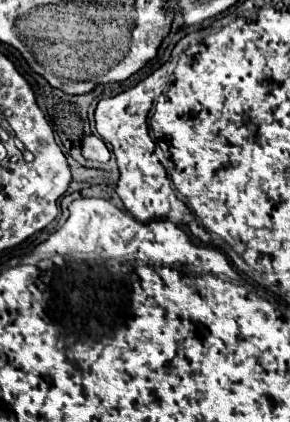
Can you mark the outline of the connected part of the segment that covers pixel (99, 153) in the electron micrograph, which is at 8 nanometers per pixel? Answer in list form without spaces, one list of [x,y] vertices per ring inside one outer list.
[[[86,136],[82,140],[80,150],[86,160],[92,160],[92,162],[108,162],[110,160],[110,150],[104,144],[104,140],[100,140],[98,136]]]

